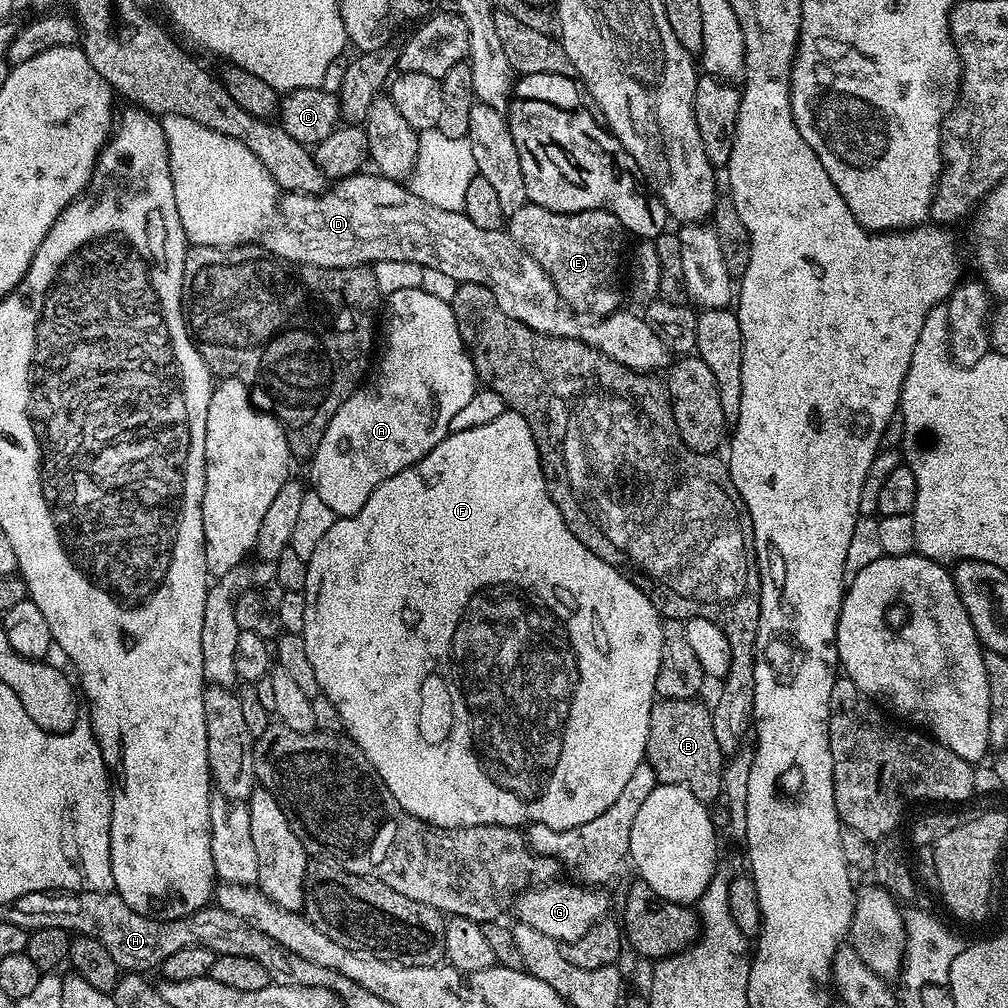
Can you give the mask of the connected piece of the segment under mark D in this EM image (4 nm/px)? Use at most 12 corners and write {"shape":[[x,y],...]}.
{"shape":[[371,171],[284,192],[263,233],[292,264],[414,262],[635,372],[670,353],[643,315],[564,309],[504,230]]}

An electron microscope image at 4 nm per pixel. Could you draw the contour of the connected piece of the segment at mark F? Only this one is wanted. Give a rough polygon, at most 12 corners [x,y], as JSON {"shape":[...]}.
{"shape":[[505,410],[308,559],[344,732],[437,828],[645,763],[658,609]]}

